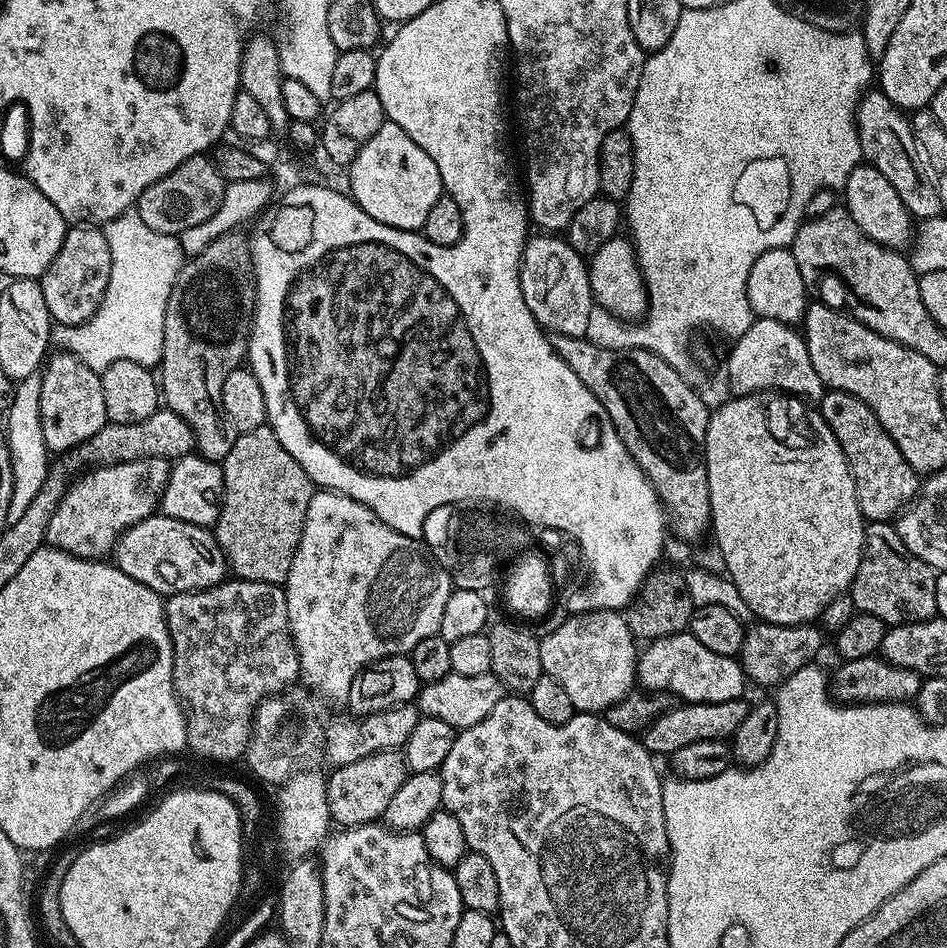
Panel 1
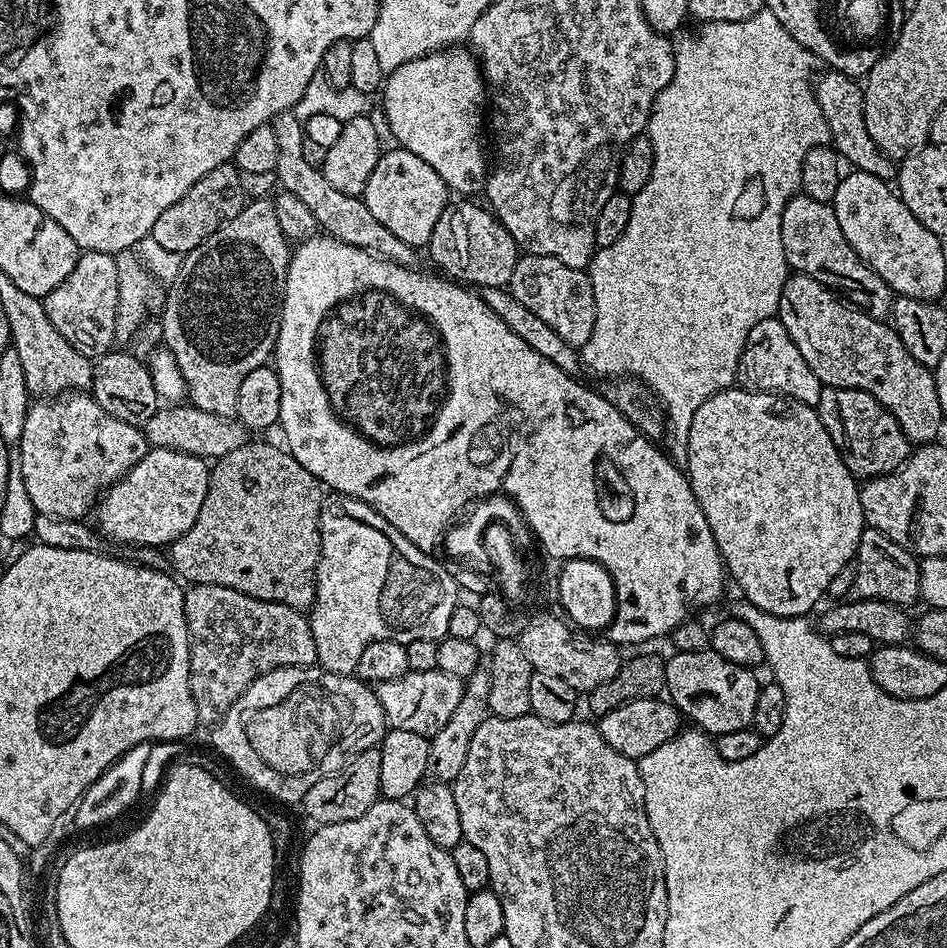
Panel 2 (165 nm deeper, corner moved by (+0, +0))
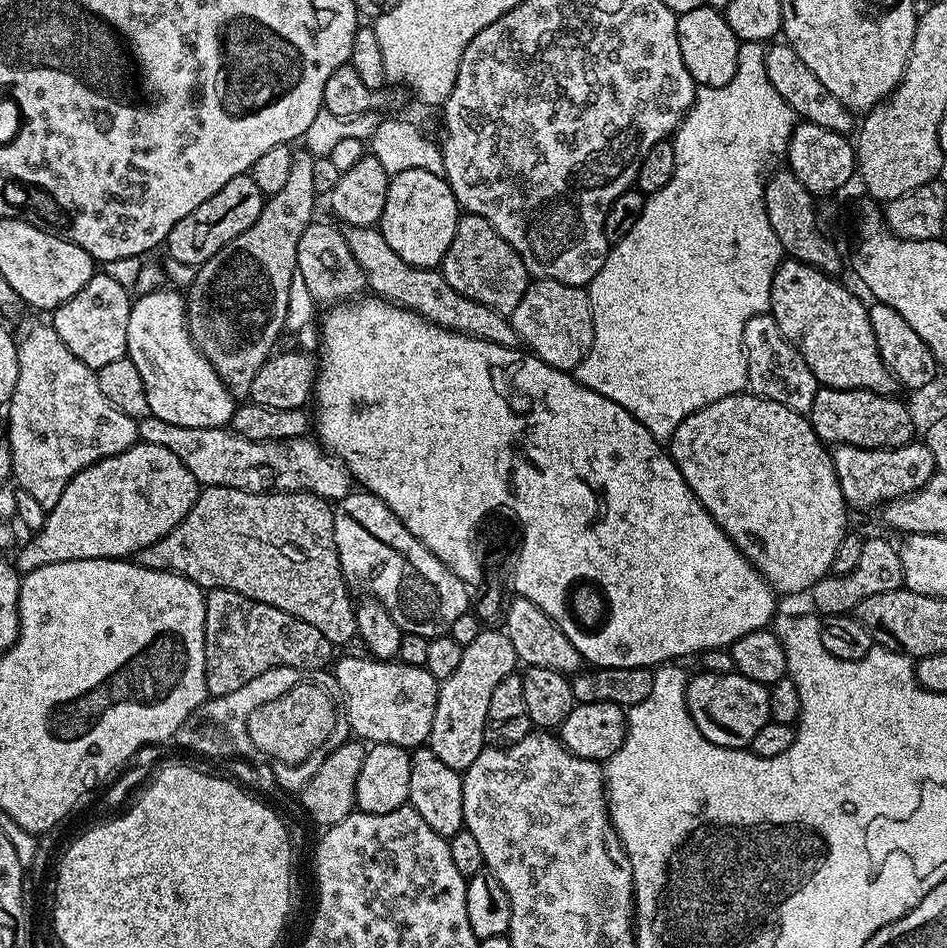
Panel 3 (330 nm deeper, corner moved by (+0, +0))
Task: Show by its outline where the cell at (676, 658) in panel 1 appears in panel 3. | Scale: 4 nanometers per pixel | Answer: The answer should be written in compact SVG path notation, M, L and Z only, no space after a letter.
M700 670L697 673L689 679L686 702L698 730L702 730L702 734L718 746L747 749L754 734L758 734L758 730L769 722L768 688L738 671L718 674Z

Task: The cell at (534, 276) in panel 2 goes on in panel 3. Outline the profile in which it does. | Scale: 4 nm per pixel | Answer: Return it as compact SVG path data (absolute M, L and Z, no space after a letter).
M533 279L522 302L510 317L519 343L533 356L555 368L574 370L586 358L594 342L594 322L590 298L584 288L566 286L553 280Z

